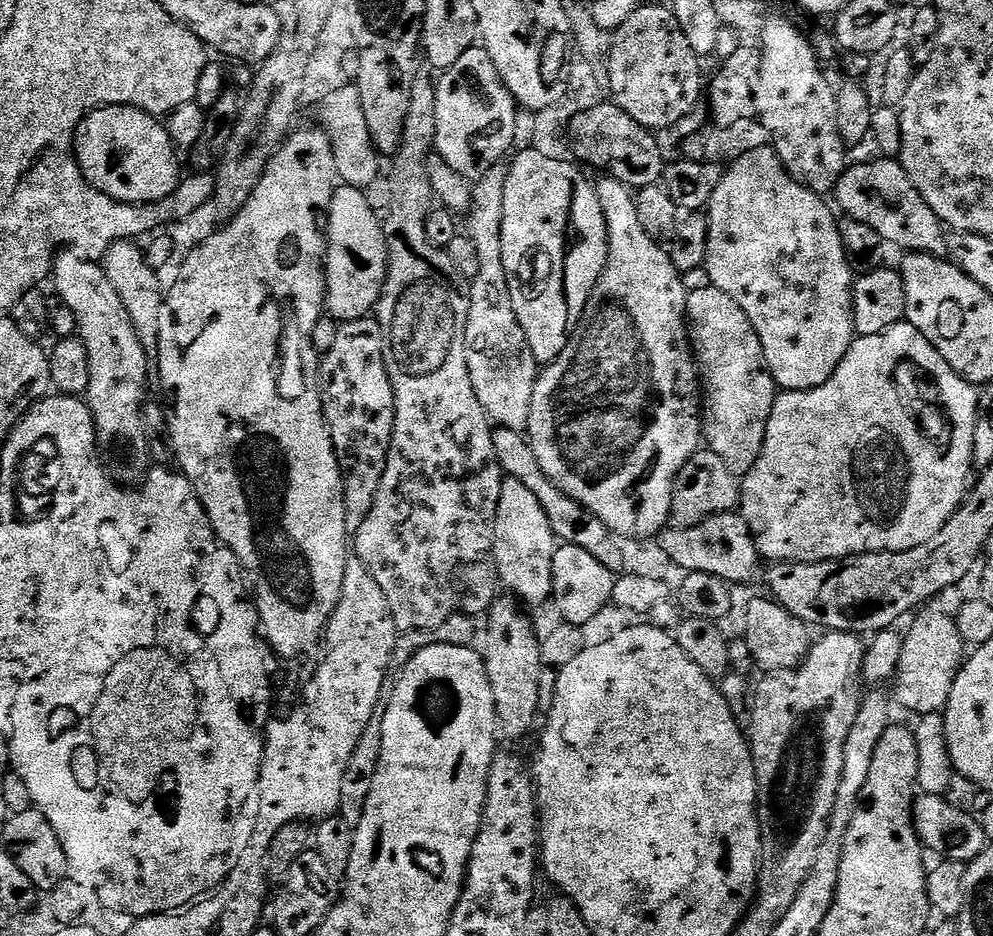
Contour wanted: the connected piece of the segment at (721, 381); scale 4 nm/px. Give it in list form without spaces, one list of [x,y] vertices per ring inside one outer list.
[[[706,284],[703,287],[688,292],[685,312],[690,343],[702,381],[702,436],[710,451],[718,454],[718,458],[726,462],[726,466],[736,477],[743,478],[760,457],[778,389],[764,361],[762,342],[738,302],[712,285]]]

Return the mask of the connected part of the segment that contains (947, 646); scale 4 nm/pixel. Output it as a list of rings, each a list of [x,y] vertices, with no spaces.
[[[928,612],[925,616],[917,615],[912,629],[904,636],[902,658],[898,662],[898,670],[894,677],[897,705],[906,710],[914,710],[917,717],[931,712],[940,712],[948,705],[950,690],[954,686],[954,678],[958,671],[956,660],[956,644],[960,635],[956,629],[955,619],[943,616],[940,612]]]

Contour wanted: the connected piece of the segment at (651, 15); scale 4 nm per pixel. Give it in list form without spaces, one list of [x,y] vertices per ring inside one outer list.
[[[645,3],[634,10],[634,14],[626,18],[626,22],[622,22],[622,26],[616,29],[611,39],[612,49],[606,63],[606,88],[610,93],[611,103],[630,114],[630,118],[634,118],[638,126],[647,128],[653,134],[663,133],[701,103],[702,93],[706,88],[706,76],[704,80],[700,73],[702,60],[694,54],[690,42],[686,42],[686,34],[682,34],[682,26],[678,26],[678,18],[672,13],[671,7],[659,8],[656,4]]]

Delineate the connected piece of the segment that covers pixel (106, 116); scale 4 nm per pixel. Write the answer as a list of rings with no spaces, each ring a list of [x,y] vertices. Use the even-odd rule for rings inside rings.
[[[125,104],[96,108],[80,123],[76,131],[76,161],[82,174],[88,179],[90,186],[120,204],[151,206],[171,196],[182,176],[180,160],[176,155],[178,149],[167,127],[152,113]]]

